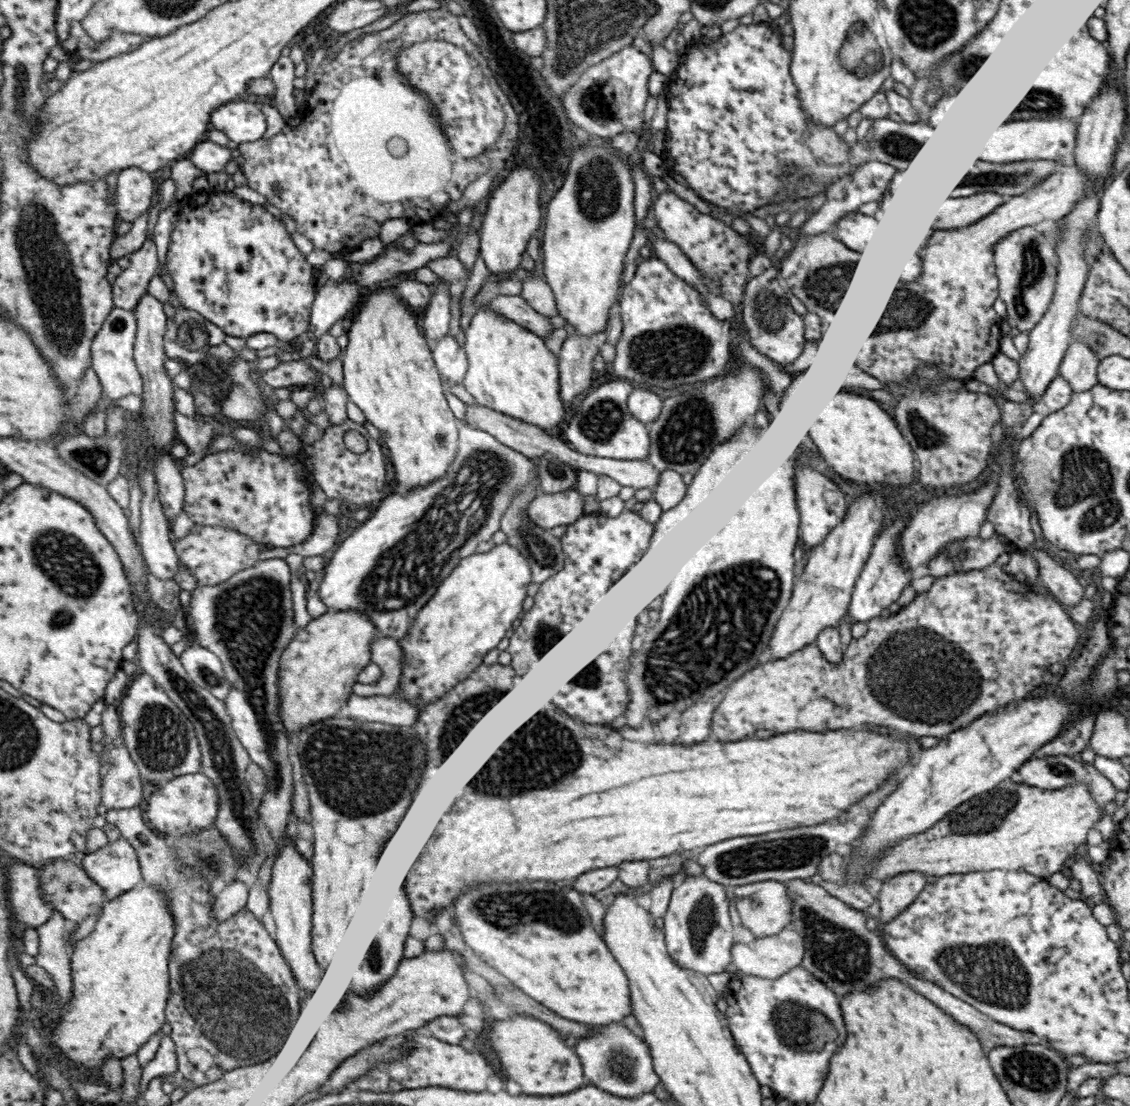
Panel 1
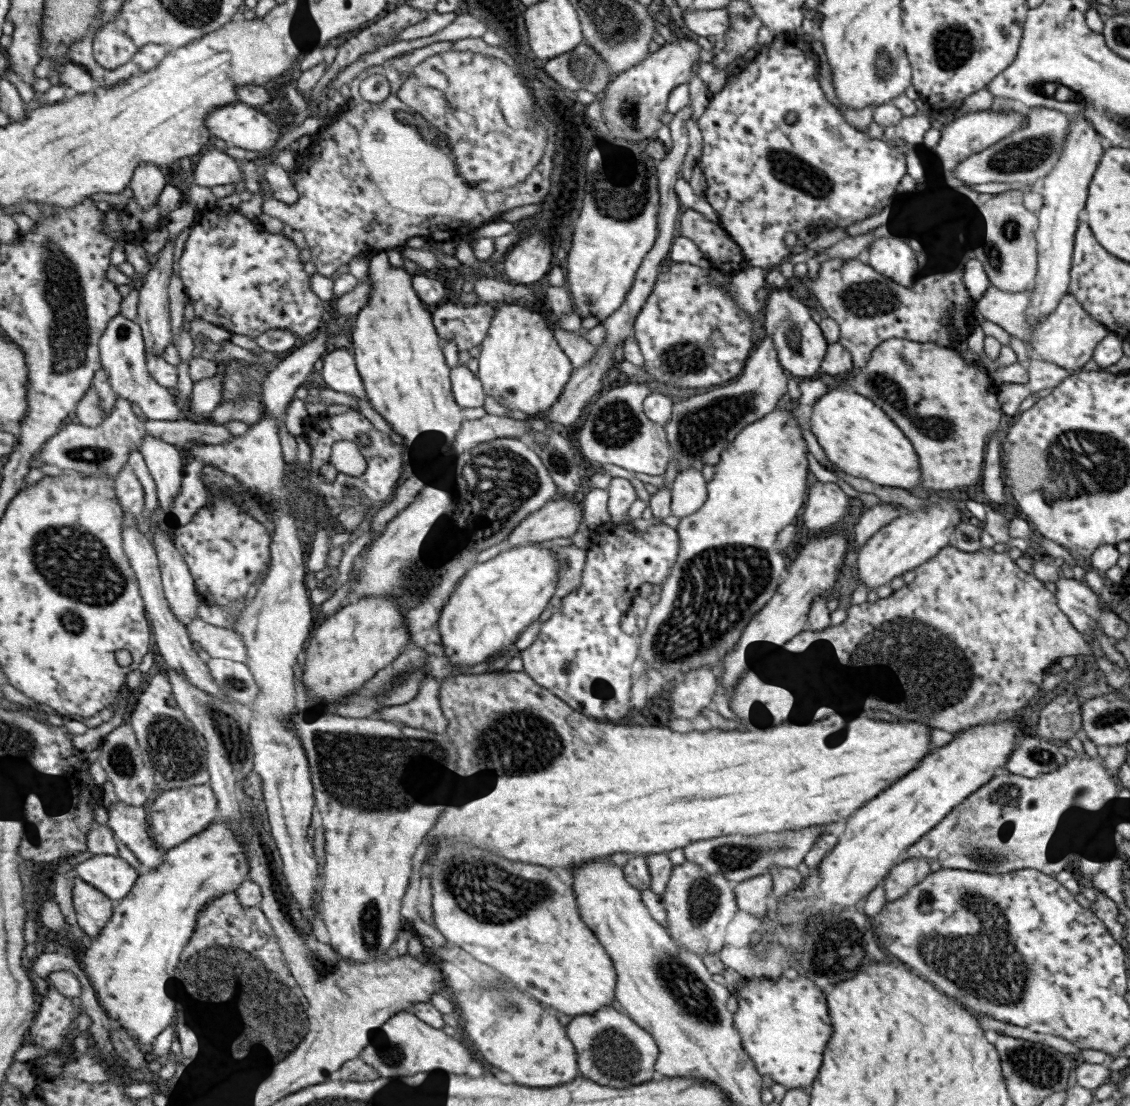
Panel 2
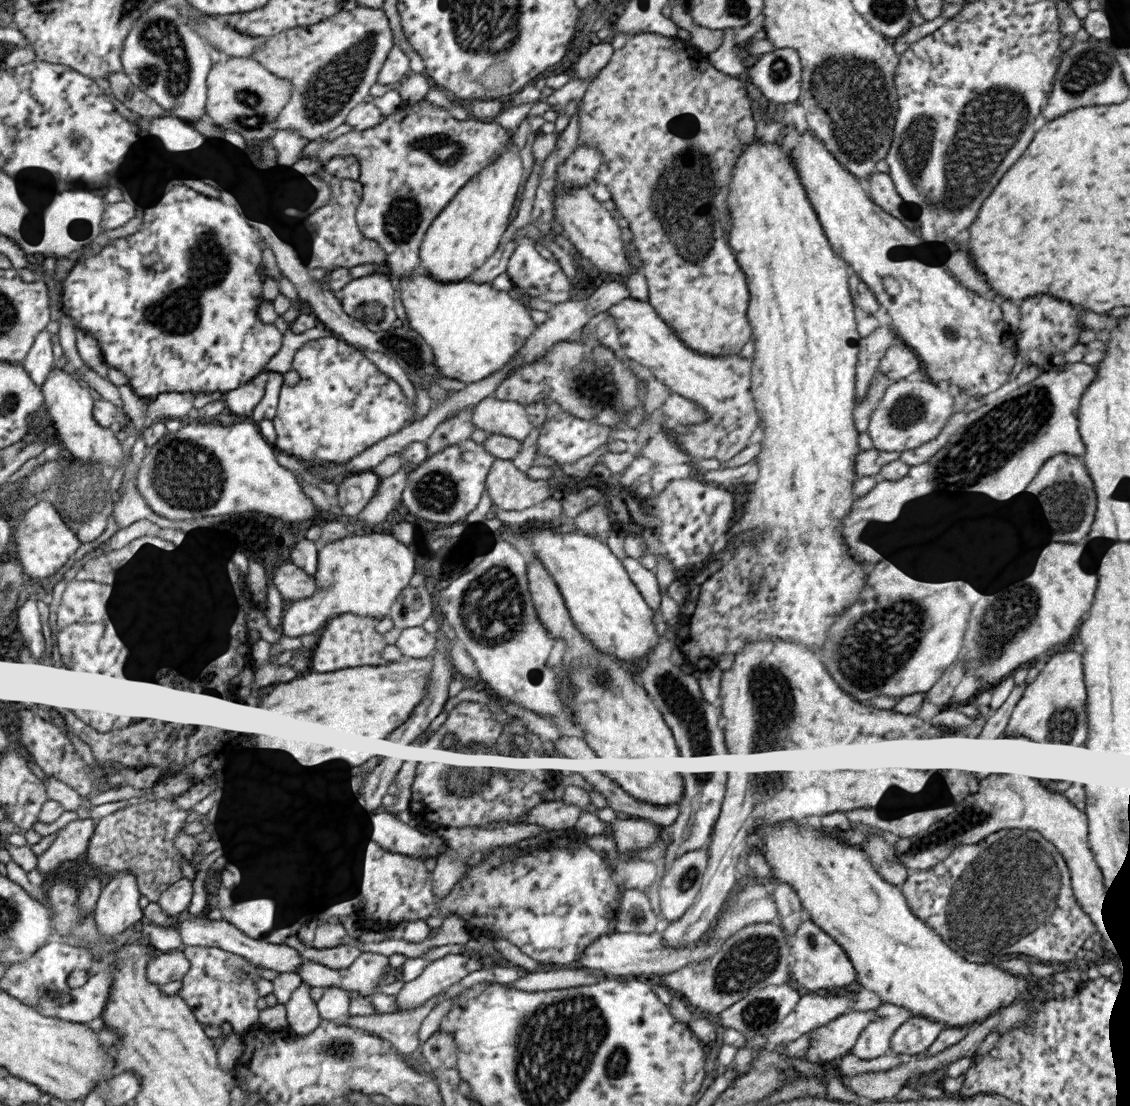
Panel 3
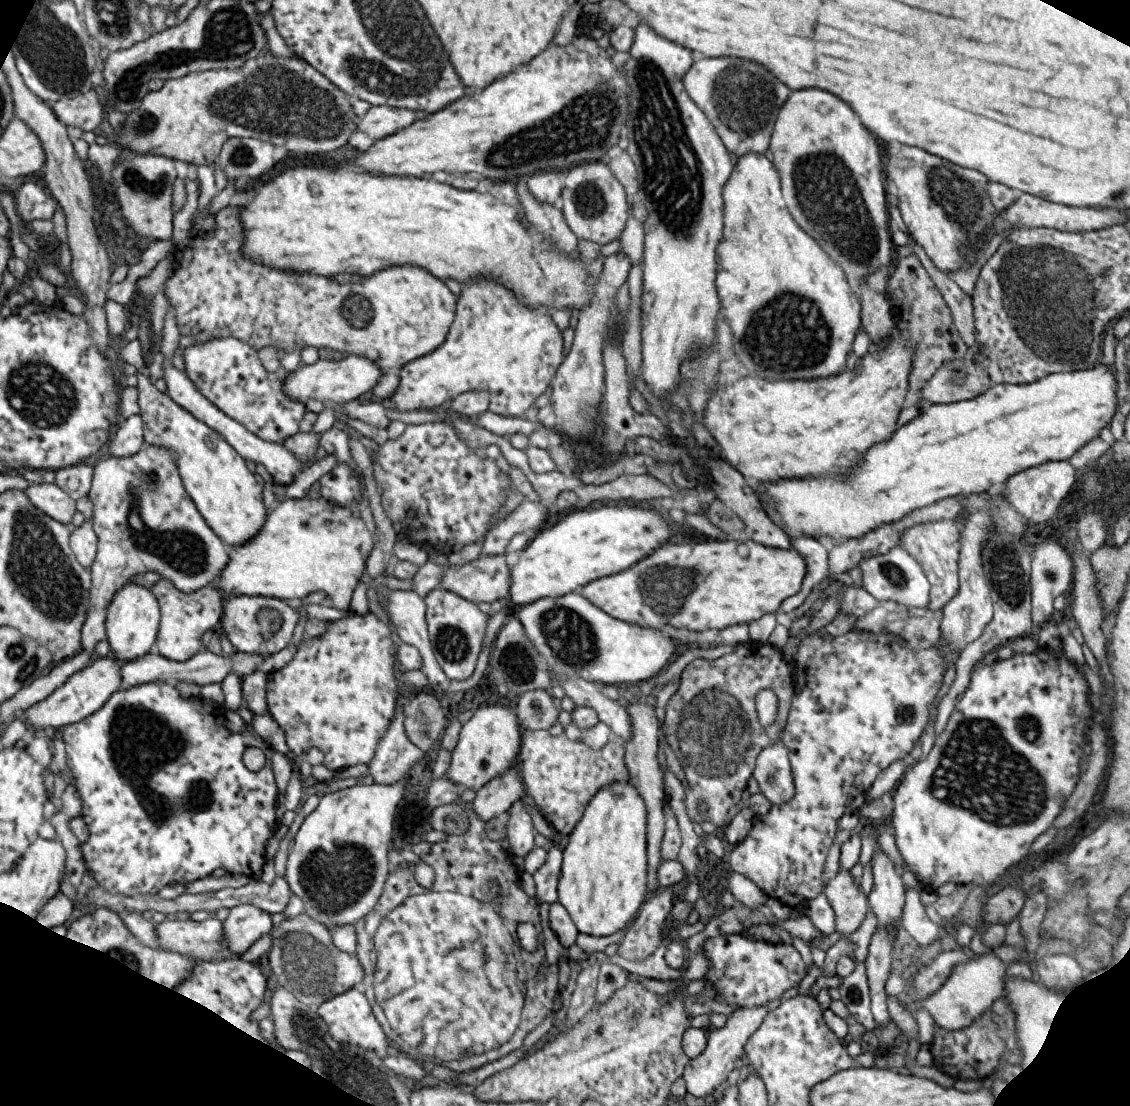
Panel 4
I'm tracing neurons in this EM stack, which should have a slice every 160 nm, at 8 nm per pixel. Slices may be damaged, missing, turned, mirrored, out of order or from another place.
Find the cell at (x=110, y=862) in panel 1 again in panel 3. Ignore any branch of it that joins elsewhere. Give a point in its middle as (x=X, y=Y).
(x=875, y=1038)

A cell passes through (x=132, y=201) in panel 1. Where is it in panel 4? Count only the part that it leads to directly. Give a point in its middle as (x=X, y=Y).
(x=752, y=1098)

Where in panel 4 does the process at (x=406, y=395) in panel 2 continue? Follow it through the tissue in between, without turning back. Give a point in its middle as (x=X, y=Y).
(x=600, y=882)

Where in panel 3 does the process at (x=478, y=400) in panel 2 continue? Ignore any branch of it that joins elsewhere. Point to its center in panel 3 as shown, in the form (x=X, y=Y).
(x=415, y=641)

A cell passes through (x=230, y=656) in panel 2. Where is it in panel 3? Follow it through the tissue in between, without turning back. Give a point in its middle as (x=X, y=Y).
(x=678, y=694)

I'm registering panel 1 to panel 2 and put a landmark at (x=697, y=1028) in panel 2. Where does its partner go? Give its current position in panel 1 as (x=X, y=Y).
(x=700, y=1030)

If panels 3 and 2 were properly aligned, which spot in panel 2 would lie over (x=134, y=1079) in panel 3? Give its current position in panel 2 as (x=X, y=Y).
(x=36, y=136)

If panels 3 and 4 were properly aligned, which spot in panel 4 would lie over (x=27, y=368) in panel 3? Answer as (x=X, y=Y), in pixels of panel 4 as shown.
(x=175, y=963)

